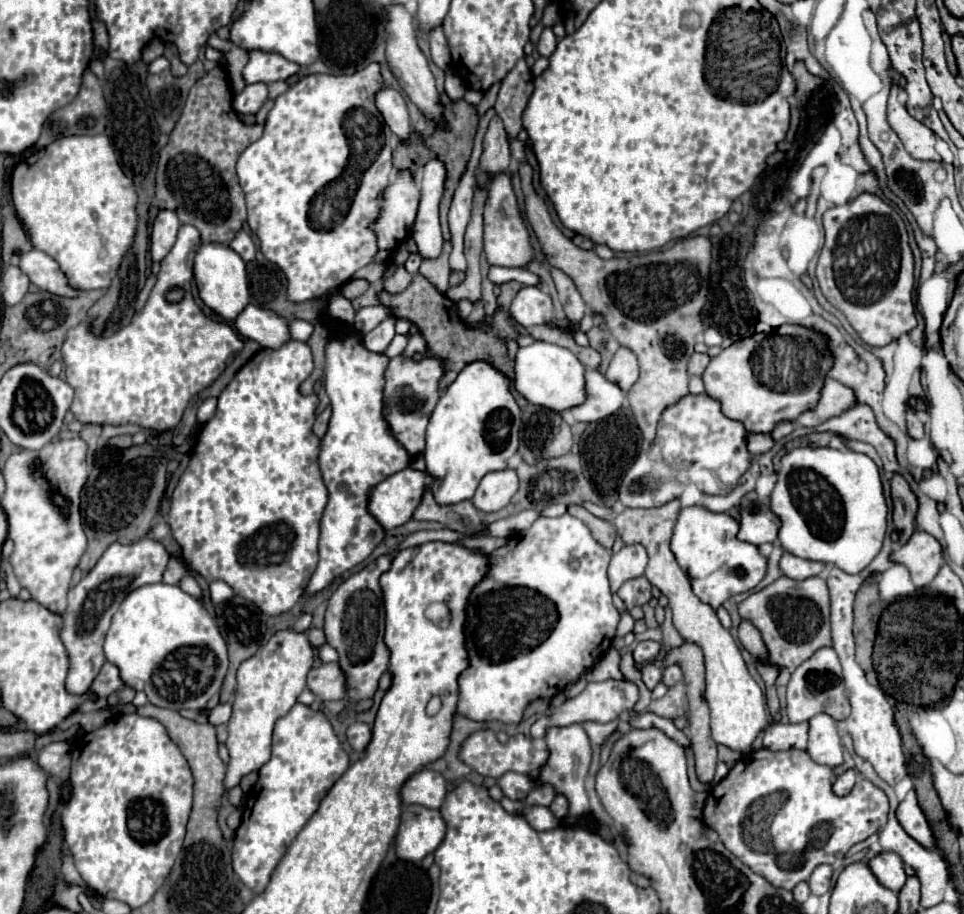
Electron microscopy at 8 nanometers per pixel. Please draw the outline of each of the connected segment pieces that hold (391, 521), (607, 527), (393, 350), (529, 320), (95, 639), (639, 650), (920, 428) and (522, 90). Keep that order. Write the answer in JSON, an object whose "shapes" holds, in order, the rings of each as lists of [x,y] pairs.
{"shapes":[[[[410,467],[402,469],[372,487],[368,495],[368,513],[384,529],[400,527],[412,517],[424,489],[430,487],[432,481],[428,473]]],[[[568,505],[568,513],[578,517],[580,521],[584,521],[584,525],[590,529],[592,537],[606,549],[612,549],[612,543],[616,539],[616,529],[610,521],[606,519],[600,519],[600,517],[594,517],[590,511],[586,511],[584,507],[580,505]]],[[[396,335],[396,337],[392,339],[392,343],[390,343],[390,347],[388,347],[384,353],[386,353],[388,357],[398,357],[398,355],[404,351],[406,343],[408,343],[408,337],[404,337],[404,335]]],[[[522,287],[510,305],[510,315],[522,325],[546,325],[554,317],[554,305],[546,291],[538,287]]],[[[142,537],[140,541],[132,545],[112,543],[96,567],[82,577],[82,581],[70,589],[68,593],[68,609],[64,613],[64,647],[70,657],[70,671],[66,679],[66,689],[72,695],[86,695],[90,691],[92,681],[100,673],[106,657],[102,651],[104,635],[110,627],[110,619],[124,601],[124,597],[138,589],[140,585],[148,583],[160,583],[162,575],[166,571],[166,565],[170,561],[168,551],[160,541],[154,541],[150,537]]],[[[642,641],[642,643],[638,643],[634,647],[632,655],[634,655],[636,663],[642,663],[642,661],[654,659],[658,655],[658,651],[660,651],[660,643],[656,643],[656,641]]],[[[908,409],[906,413],[906,423],[908,423],[908,435],[914,439],[922,439],[924,437],[924,425],[918,421],[918,417],[914,415],[912,409]]],[[[520,59],[516,67],[502,79],[502,87],[494,103],[494,111],[502,119],[510,139],[516,139],[522,129],[522,113],[526,109],[532,91],[534,91],[534,81],[530,69],[526,61]]]]}

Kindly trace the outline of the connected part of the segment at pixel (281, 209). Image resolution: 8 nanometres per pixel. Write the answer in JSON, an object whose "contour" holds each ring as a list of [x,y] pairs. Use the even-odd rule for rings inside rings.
{"contour":[[[376,63],[354,75],[308,75],[276,97],[264,125],[264,135],[244,149],[238,159],[240,187],[246,193],[248,227],[260,239],[260,251],[278,265],[288,279],[288,299],[294,303],[330,297],[346,285],[354,273],[368,265],[376,253],[376,237],[370,223],[378,215],[380,191],[392,175],[394,133],[374,105],[374,93],[382,89]]]}

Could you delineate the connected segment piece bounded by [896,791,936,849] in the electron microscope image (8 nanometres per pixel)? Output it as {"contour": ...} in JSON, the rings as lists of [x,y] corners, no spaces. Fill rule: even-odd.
{"contour":[[[908,791],[904,801],[900,801],[898,809],[896,809],[896,817],[900,821],[900,825],[906,829],[906,833],[910,833],[910,837],[914,837],[916,841],[922,841],[922,845],[934,849],[934,837],[930,833],[930,825],[916,801],[916,793]]]}

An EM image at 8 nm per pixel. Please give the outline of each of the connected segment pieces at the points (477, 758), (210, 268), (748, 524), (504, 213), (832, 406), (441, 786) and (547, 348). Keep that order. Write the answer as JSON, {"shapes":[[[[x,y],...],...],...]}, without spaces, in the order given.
{"shapes":[[[[484,729],[484,731],[476,731],[472,735],[468,735],[462,745],[460,745],[460,753],[458,759],[472,767],[476,773],[480,773],[482,777],[500,777],[506,771],[514,771],[514,773],[524,773],[530,779],[538,779],[540,769],[546,765],[548,761],[548,751],[538,751],[532,747],[532,739],[526,735],[514,735],[510,737],[508,743],[500,743],[494,735],[494,731]]],[[[202,243],[194,257],[194,277],[198,285],[200,299],[214,309],[226,321],[234,321],[234,317],[248,305],[248,279],[246,279],[246,263],[230,245],[224,243]]],[[[750,491],[740,499],[738,523],[738,539],[752,545],[774,543],[780,529],[778,517],[770,511],[770,499],[760,497],[756,491]]],[[[498,175],[488,187],[488,199],[484,203],[484,253],[490,265],[502,267],[524,267],[526,261],[536,257],[530,243],[528,227],[518,211],[518,201],[508,175]]],[[[826,377],[824,379],[824,387],[820,391],[820,399],[818,405],[806,413],[802,413],[796,423],[802,427],[816,427],[820,423],[824,423],[830,417],[836,417],[840,413],[844,413],[846,409],[850,409],[852,405],[856,405],[856,397],[854,391],[844,387],[842,383]]],[[[430,769],[416,771],[404,781],[400,789],[400,799],[406,805],[418,803],[430,809],[440,809],[444,797],[446,797],[446,781],[440,773]]],[[[534,341],[528,347],[518,347],[514,357],[514,387],[532,405],[552,411],[566,411],[584,401],[584,365],[564,347],[546,341]]]]}

